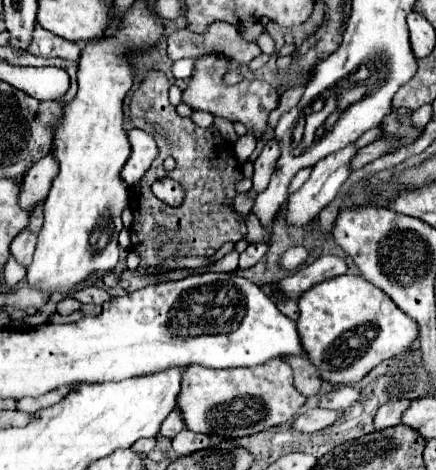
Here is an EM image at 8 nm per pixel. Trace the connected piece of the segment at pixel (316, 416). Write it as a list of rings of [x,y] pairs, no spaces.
[[[308,409],[304,413],[300,413],[294,421],[292,421],[292,429],[300,431],[300,433],[316,433],[328,425],[332,425],[336,419],[342,417],[342,411],[328,411],[328,409]]]

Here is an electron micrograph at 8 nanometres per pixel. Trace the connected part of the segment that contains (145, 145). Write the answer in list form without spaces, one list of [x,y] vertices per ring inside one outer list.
[[[132,129],[132,131],[128,131],[128,137],[130,137],[130,143],[132,143],[132,155],[122,169],[122,179],[128,185],[134,185],[150,169],[152,161],[158,155],[158,147],[156,147],[152,133]]]

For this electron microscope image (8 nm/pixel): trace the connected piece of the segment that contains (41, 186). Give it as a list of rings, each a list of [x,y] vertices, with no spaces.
[[[48,153],[36,165],[32,165],[32,169],[28,171],[28,175],[20,185],[20,205],[24,205],[28,213],[32,213],[36,207],[44,203],[50,191],[50,181],[54,179],[56,173],[58,173],[58,163],[54,161],[52,153]]]

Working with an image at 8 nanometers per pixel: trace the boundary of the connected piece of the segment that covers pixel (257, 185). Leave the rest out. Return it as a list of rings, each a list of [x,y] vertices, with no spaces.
[[[268,141],[264,151],[260,153],[260,157],[254,163],[254,177],[252,177],[252,181],[254,181],[252,191],[254,193],[260,193],[260,191],[264,191],[268,187],[268,181],[270,181],[274,169],[276,169],[278,157],[280,157],[278,143],[276,141]]]

